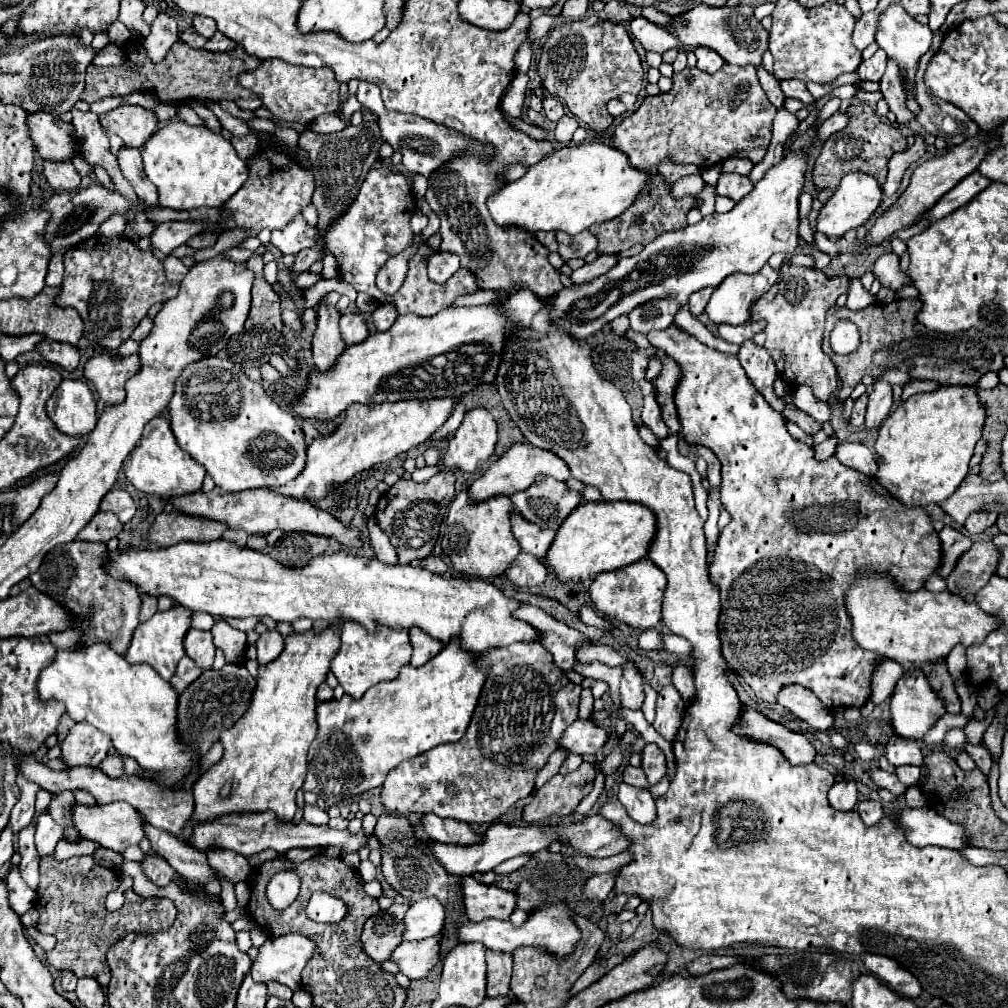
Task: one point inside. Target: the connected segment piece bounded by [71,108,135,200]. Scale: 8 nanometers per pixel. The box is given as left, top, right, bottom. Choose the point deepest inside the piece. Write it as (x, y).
(94, 145)

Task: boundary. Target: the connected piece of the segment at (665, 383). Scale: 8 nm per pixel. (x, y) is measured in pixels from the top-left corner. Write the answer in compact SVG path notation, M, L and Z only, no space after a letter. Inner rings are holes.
M657 350L657 356L663 362L663 370L653 384L657 388L657 398L659 398L659 404L661 404L661 410L663 410L663 420L667 424L667 428L671 430L671 434L679 434L681 432L681 422L679 422L679 416L677 416L677 406L675 406L673 396L675 396L675 388L677 388L679 378L681 378L681 370L661 350Z

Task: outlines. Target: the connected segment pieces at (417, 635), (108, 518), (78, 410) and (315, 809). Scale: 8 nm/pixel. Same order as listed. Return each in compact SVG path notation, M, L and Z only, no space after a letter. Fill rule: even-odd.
M413 626L409 630L409 640L413 646L413 656L411 656L413 666L423 666L431 658L435 658L435 654L439 654L439 650L443 648L443 644L439 640L431 638L427 632L423 632L417 626Z
M97 512L91 522L77 534L77 540L87 542L107 542L123 530L123 524L111 512Z
M63 380L49 398L47 416L67 436L81 438L97 424L97 406L89 386L81 380Z
M305 804L305 816L303 818L311 824L327 824L329 822L329 816L327 816L325 808L321 808L319 804L313 804L313 806Z

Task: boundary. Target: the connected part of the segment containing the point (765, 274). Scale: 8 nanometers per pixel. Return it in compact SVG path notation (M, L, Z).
M765 264L757 274L735 272L727 276L711 294L711 300L705 308L707 316L715 324L743 324L751 316L753 304L777 282L779 272Z

